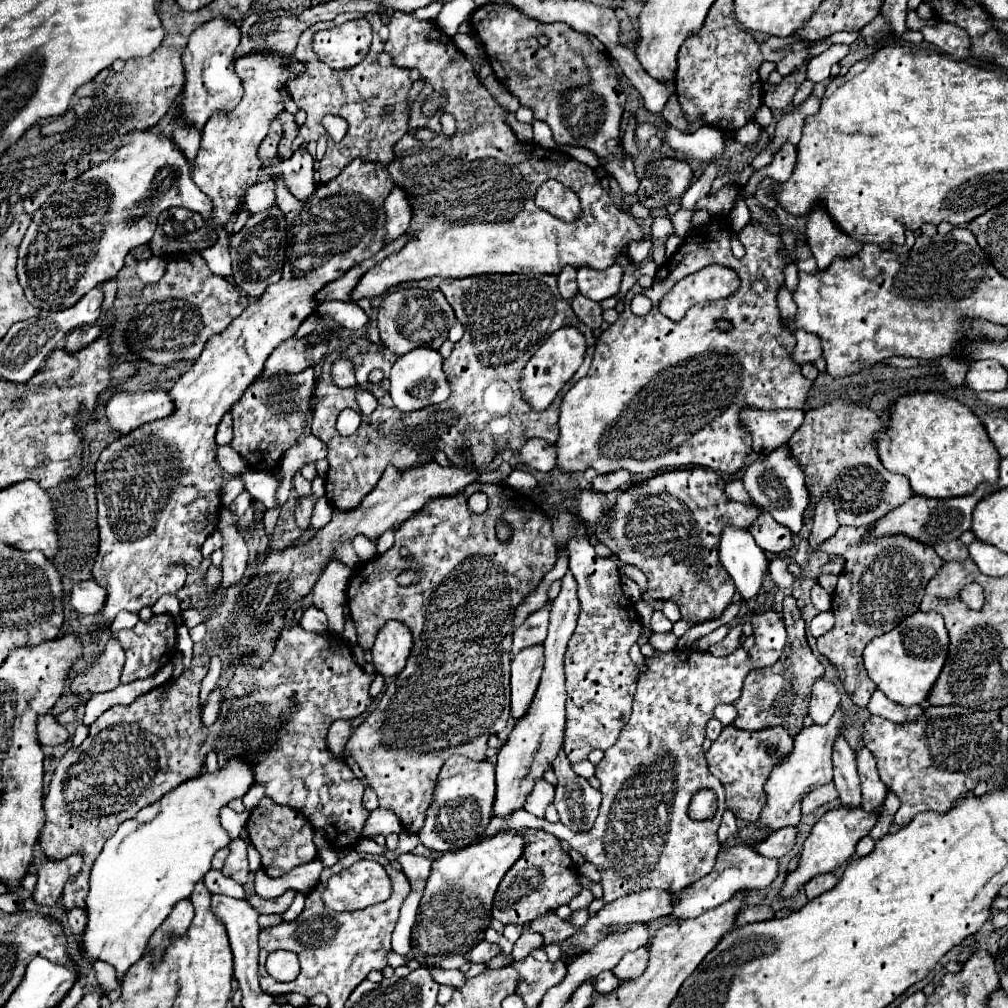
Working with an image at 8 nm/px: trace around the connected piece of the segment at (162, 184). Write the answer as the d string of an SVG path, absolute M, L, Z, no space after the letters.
M151 131L127 133L127 145L117 149L113 157L91 167L77 179L65 181L35 213L23 243L19 245L17 275L25 289L25 297L39 309L59 311L75 305L87 291L113 279L125 265L125 257L137 245L149 243L157 219L171 207L185 207L209 219L213 213L211 199L193 183L191 167L171 139L153 135Z

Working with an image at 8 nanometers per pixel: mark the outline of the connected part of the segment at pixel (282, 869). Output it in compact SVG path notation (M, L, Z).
M263 797L259 805L251 811L247 821L247 831L253 847L263 857L263 871L269 877L281 877L289 873L295 865L303 865L317 857L317 849L313 843L313 827L301 813L291 807L279 807L269 797Z

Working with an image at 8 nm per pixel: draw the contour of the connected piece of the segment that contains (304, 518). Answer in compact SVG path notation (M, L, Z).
M305 497L305 499L301 499L297 503L297 507L295 507L295 521L297 521L297 525L301 529L307 529L309 527L313 507L315 507L315 499L311 499L311 497Z

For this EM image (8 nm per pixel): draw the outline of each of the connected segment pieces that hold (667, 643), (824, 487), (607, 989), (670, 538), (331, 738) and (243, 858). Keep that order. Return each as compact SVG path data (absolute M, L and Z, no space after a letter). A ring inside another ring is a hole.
M653 633L649 643L657 651L673 651L677 647L677 637L673 633Z
M839 399L807 411L803 425L789 441L791 455L805 471L807 489L811 493L809 507L815 509L827 493L835 505L839 525L863 527L875 523L913 495L907 477L883 469L875 445L871 445L871 433L875 433L875 429L879 429L879 415L875 411L867 405Z
M603 971L595 979L595 987L597 987L597 993L611 993L611 989L619 987L619 979L611 971Z
M675 469L659 473L651 479L633 483L623 491L607 517L607 525L599 525L597 539L605 543L619 561L639 567L647 575L647 593L657 601L675 601L685 621L701 623L721 617L723 609L735 595L735 583L731 575L719 563L719 535L725 525L749 527L757 519L755 505L735 503L725 495L725 481L719 473L707 469Z
M339 719L331 725L329 735L327 735L327 743L329 743L329 749L337 757L343 757L343 749L345 749L345 743L349 741L351 733L353 733L353 725L347 719Z
M233 839L231 845L231 855L227 857L225 865L223 865L223 875L235 879L239 885L247 883L247 875L249 875L249 867L247 867L247 845L241 839Z

